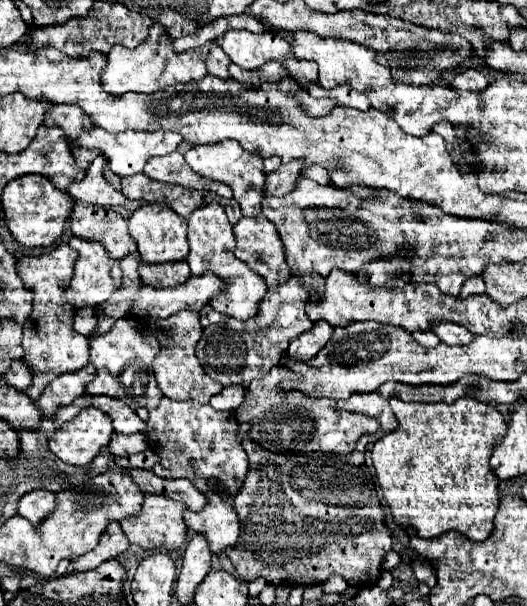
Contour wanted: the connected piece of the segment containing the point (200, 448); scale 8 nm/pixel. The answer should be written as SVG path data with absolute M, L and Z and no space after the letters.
M163 398L161 404L149 412L147 420L145 434L149 446L155 446L155 452L161 458L161 462L153 466L153 472L159 478L187 478L207 498L203 510L185 510L183 520L187 528L207 536L213 554L225 552L225 548L237 544L239 538L239 518L233 508L233 498L243 486L249 464L237 430L239 422L233 412L219 412L209 404L199 404L195 400Z

